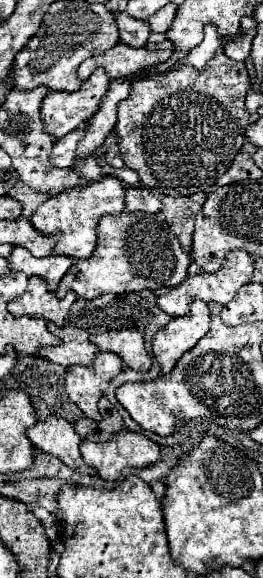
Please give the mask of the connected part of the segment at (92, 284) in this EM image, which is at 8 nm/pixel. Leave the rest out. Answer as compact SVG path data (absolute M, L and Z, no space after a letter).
M130 212L118 216L104 216L98 222L98 242L96 250L86 260L76 260L76 264L64 274L60 286L56 288L56 296L64 298L68 290L74 290L78 296L86 300L94 300L102 294L124 294L124 292L140 292L140 290L160 290L178 286L188 274L190 258L182 250L180 242L172 234L166 222L162 222L160 214L144 214Z

